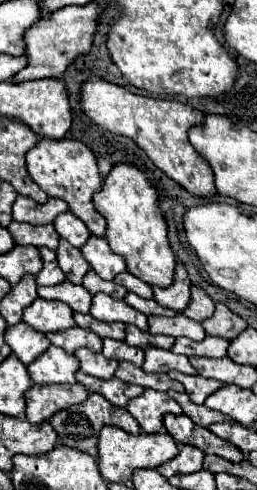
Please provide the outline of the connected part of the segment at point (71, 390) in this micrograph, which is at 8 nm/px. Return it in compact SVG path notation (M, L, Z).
M34 384L26 392L26 420L40 424L52 418L56 412L80 404L88 398L88 390L82 384Z

